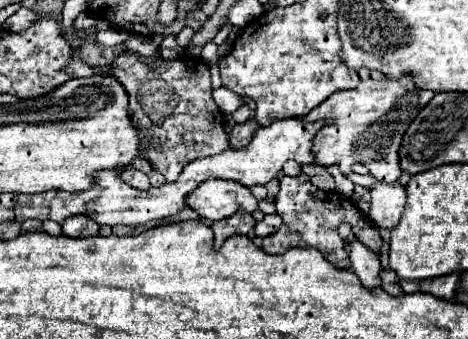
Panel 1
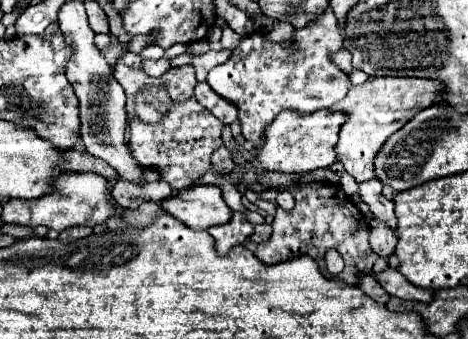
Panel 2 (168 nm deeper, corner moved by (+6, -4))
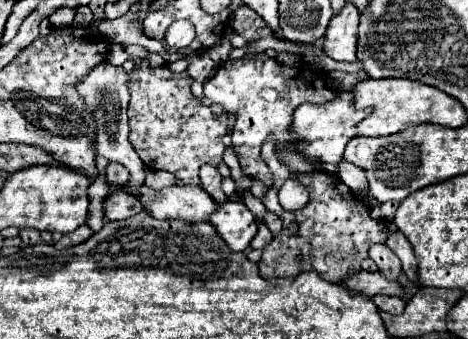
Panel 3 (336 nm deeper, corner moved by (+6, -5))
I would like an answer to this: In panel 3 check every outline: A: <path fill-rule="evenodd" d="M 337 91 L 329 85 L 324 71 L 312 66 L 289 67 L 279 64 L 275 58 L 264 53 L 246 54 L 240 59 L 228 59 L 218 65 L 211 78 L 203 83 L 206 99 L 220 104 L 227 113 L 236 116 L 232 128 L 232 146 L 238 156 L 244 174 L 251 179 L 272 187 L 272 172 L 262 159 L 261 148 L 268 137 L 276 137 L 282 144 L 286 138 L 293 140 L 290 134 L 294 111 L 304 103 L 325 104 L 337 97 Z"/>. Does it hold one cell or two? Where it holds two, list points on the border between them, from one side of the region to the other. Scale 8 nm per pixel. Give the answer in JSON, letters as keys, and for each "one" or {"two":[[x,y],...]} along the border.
{"A":"one"}

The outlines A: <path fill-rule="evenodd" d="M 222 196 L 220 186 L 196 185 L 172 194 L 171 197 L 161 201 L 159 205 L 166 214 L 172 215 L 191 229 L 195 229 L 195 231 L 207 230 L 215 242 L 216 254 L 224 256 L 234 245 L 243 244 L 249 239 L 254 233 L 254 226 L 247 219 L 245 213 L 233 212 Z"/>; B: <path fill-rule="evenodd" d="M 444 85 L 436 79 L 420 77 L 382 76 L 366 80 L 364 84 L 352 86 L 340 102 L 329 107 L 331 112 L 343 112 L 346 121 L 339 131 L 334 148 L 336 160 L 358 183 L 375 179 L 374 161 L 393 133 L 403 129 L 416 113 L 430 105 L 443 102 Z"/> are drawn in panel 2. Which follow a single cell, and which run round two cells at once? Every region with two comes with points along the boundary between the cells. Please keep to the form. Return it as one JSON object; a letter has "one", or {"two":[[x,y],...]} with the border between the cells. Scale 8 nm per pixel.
{"A":{"two":[[233,212],[226,222],[215,224],[206,229]]},"B":"one"}

